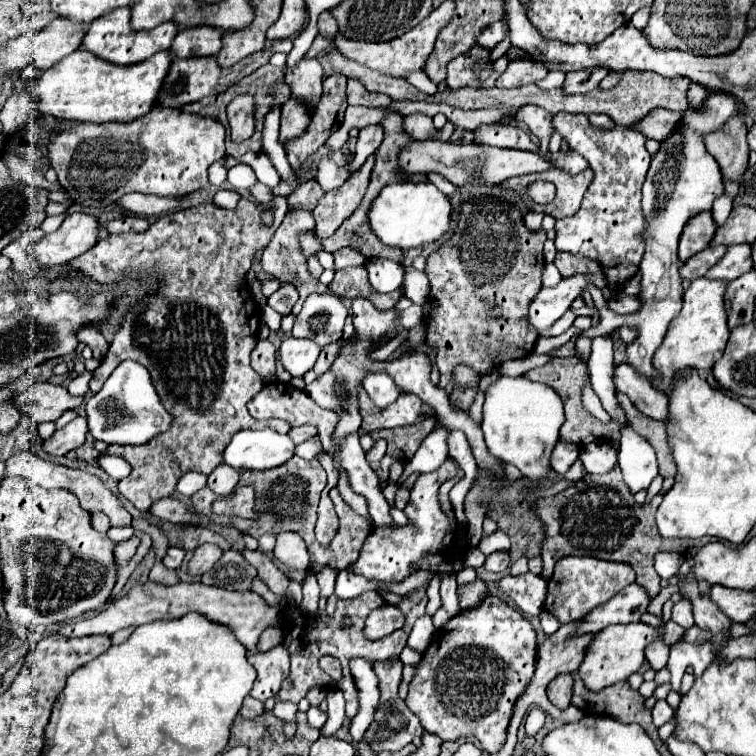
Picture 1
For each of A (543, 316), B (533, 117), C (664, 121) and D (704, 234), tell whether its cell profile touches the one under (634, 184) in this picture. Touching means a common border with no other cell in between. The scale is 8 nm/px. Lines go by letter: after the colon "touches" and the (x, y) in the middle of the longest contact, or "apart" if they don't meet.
A: touches (603, 278)
B: touches (552, 124)
C: touches (638, 131)
D: apart

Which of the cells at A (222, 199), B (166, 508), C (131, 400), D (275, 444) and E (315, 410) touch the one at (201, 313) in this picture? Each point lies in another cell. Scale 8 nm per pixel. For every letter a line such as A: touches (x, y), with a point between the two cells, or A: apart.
A: touches (225, 207)
B: touches (156, 500)
C: touches (157, 394)
D: touches (242, 430)
E: touches (251, 414)

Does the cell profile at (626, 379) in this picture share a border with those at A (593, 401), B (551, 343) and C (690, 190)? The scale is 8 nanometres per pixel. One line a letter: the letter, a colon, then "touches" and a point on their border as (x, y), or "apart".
A: apart
B: apart
C: touches (641, 375)

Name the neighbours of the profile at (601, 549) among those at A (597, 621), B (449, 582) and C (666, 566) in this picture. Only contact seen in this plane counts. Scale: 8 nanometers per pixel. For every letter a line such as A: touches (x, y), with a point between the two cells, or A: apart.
A: touches (645, 588)
B: apart
C: touches (654, 561)

